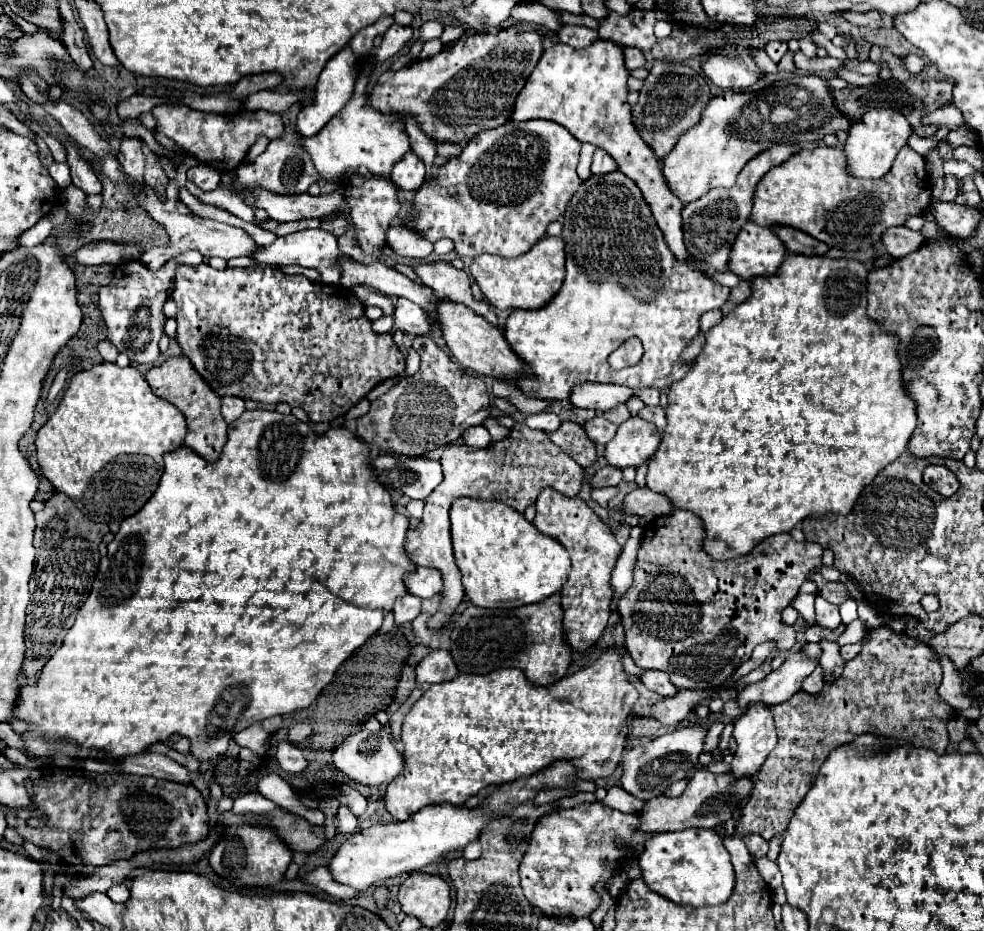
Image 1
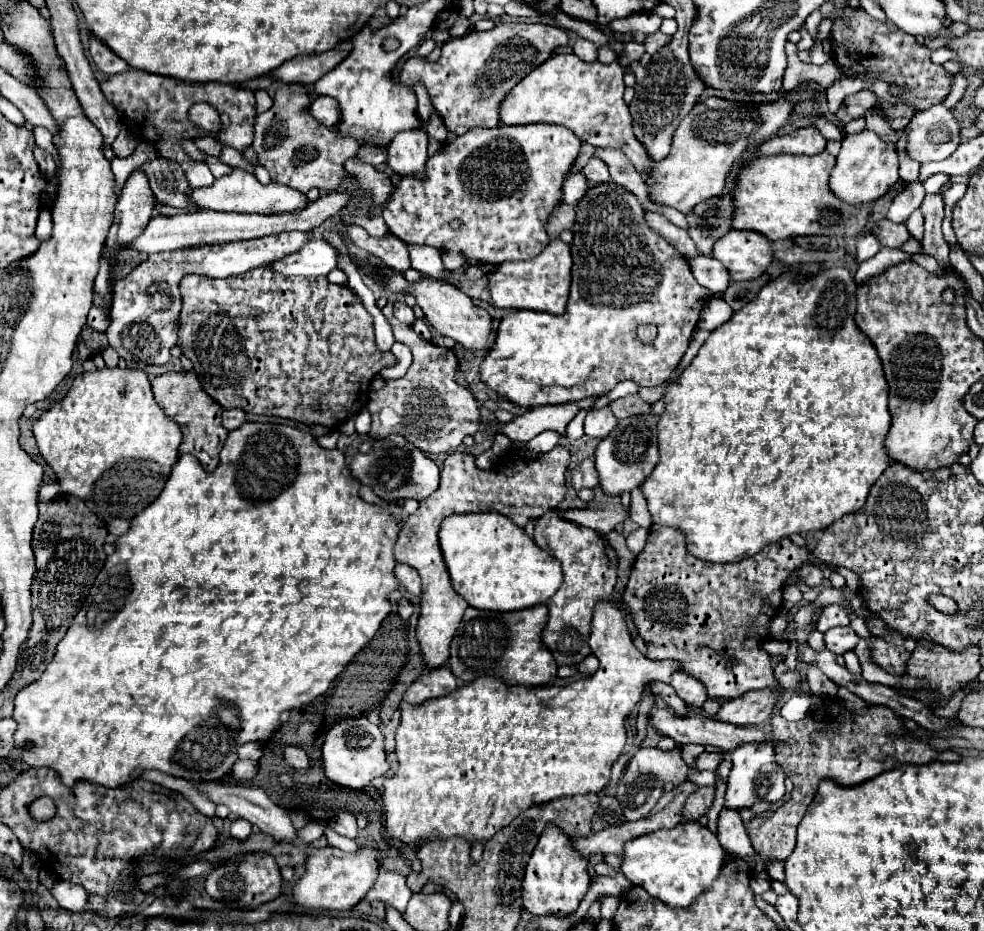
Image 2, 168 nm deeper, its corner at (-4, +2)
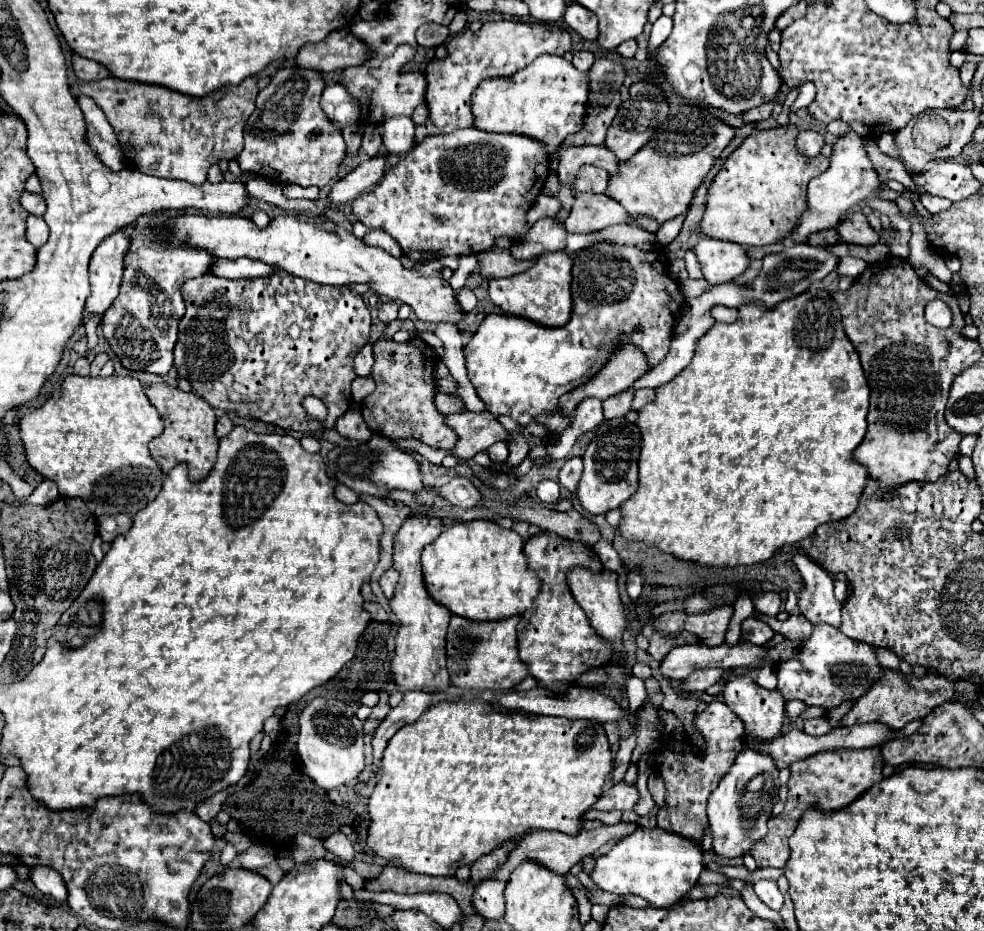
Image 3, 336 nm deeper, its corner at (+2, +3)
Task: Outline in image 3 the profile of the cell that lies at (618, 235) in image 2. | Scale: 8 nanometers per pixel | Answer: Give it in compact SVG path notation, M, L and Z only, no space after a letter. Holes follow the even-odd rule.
M596 241L592 247L578 251L576 257L574 257L574 267L572 267L572 303L574 303L574 307L572 307L572 317L570 317L570 321L568 321L564 327L546 327L546 325L538 325L536 321L528 321L528 319L516 317L516 315L496 315L496 313L488 315L488 317L482 321L480 329L476 331L476 335L472 337L472 341L464 347L468 379L472 381L476 393L478 393L478 397L484 401L486 409L488 409L494 417L498 417L498 415L508 415L508 417L512 417L514 421L518 421L520 425L526 425L526 423L530 423L532 419L538 419L538 421L542 421L544 425L548 425L550 435L556 435L556 433L560 433L562 429L566 429L566 427L568 427L568 421L570 421L570 419L558 419L558 417L556 417L556 415L560 415L560 413L556 411L556 407L558 407L558 397L564 395L564 393L568 393L568 391L572 391L574 387L584 385L586 381L590 381L590 379L608 363L608 359L616 353L616 349L620 347L622 341L632 341L632 343L644 353L644 357L646 357L646 361L648 361L648 365L650 365L650 369L654 369L654 367L656 367L660 361L664 361L664 357L668 355L668 347L670 347L670 341L672 341L672 327L674 327L674 323L676 323L676 315L678 315L680 307L684 305L684 295L682 295L682 291L680 291L680 285L668 275L666 267L668 267L668 259L666 259L666 255L662 255L658 249L640 249L640 247L634 247L634 245L616 245L616 243L610 243L610 241ZM636 325L642 327L642 335L640 335L640 331L634 331Z

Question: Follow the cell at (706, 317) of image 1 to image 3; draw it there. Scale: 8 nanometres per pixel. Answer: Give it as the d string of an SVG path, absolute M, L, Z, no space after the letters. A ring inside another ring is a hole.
M718 305L710 311L710 315L714 317L714 321L722 321L722 323L732 323L736 321L738 317L738 311L732 309L732 307L724 307L724 305Z

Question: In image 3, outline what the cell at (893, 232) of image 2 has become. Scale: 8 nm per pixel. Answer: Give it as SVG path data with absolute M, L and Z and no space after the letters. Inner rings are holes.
M850 211L840 223L838 233L846 243L856 243L856 245L866 245L866 247L876 245L880 241L880 233L872 229L870 221L860 211Z

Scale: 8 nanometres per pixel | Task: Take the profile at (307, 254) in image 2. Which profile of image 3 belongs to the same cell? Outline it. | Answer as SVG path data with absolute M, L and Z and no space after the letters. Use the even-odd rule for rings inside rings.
M240 257L240 259L218 259L212 265L212 273L226 279L258 279L268 277L276 273L278 269L272 269L268 263L260 263L256 259Z

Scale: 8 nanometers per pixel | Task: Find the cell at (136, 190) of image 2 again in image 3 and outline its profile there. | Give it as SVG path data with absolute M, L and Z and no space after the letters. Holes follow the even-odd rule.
M120 229L118 233L112 233L106 237L94 251L90 261L90 285L92 293L86 299L84 319L90 313L104 315L104 311L112 305L112 299L116 299L122 283L122 265L124 255L130 247L130 235L128 229Z

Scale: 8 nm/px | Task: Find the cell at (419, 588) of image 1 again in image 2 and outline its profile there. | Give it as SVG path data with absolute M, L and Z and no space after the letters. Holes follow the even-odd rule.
M398 564L396 568L394 568L394 576L398 578L398 582L402 584L402 588L406 590L406 592L410 592L410 594L414 594L414 596L418 596L418 592L420 592L420 580L418 580L418 572L414 572L410 566L406 566L406 564Z

